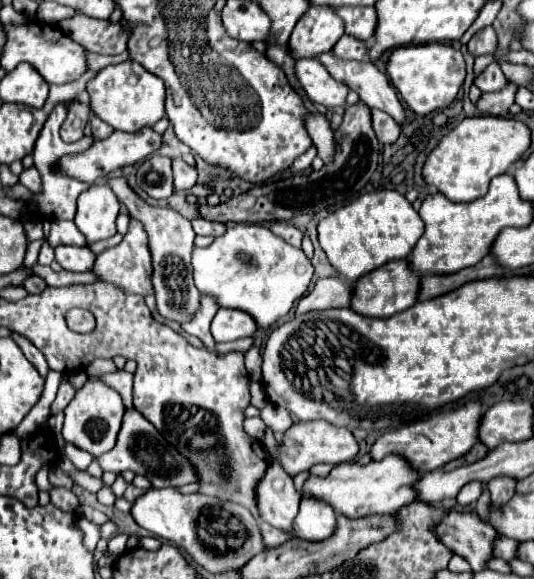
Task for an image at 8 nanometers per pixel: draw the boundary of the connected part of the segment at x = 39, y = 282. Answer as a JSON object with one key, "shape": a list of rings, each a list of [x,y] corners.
{"shape":[[[32,275],[25,280],[23,287],[29,294],[39,294],[47,287],[47,284],[40,276]]]}

